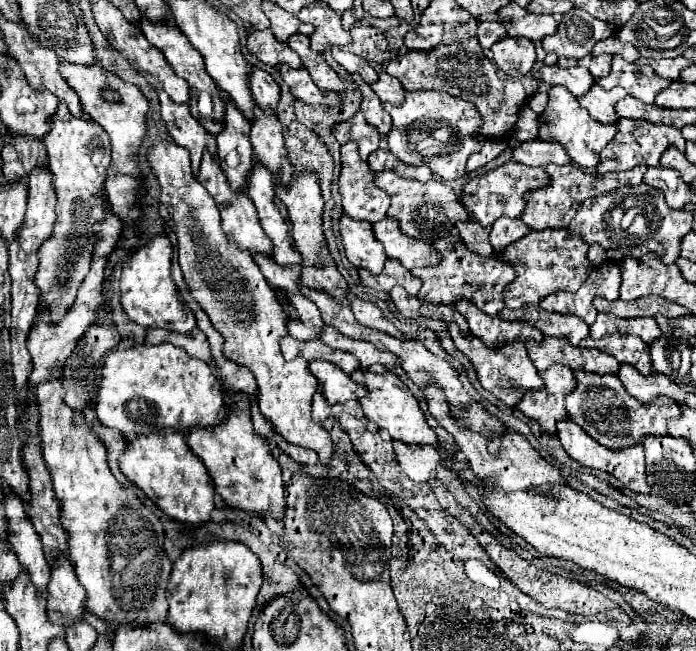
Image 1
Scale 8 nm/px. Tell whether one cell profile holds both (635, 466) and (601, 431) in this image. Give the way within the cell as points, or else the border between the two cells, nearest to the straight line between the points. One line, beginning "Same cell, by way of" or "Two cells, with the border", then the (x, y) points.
Two cells, with the border (568, 419), (581, 426), (599, 444), (613, 450), (628, 448), (642, 441)

